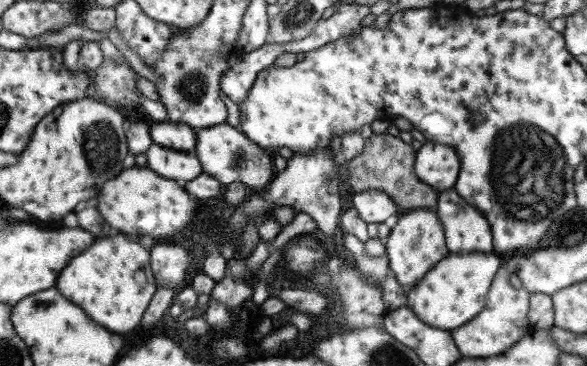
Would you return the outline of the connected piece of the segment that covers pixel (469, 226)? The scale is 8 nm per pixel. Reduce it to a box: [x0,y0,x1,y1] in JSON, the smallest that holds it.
[434,189,493,254]

